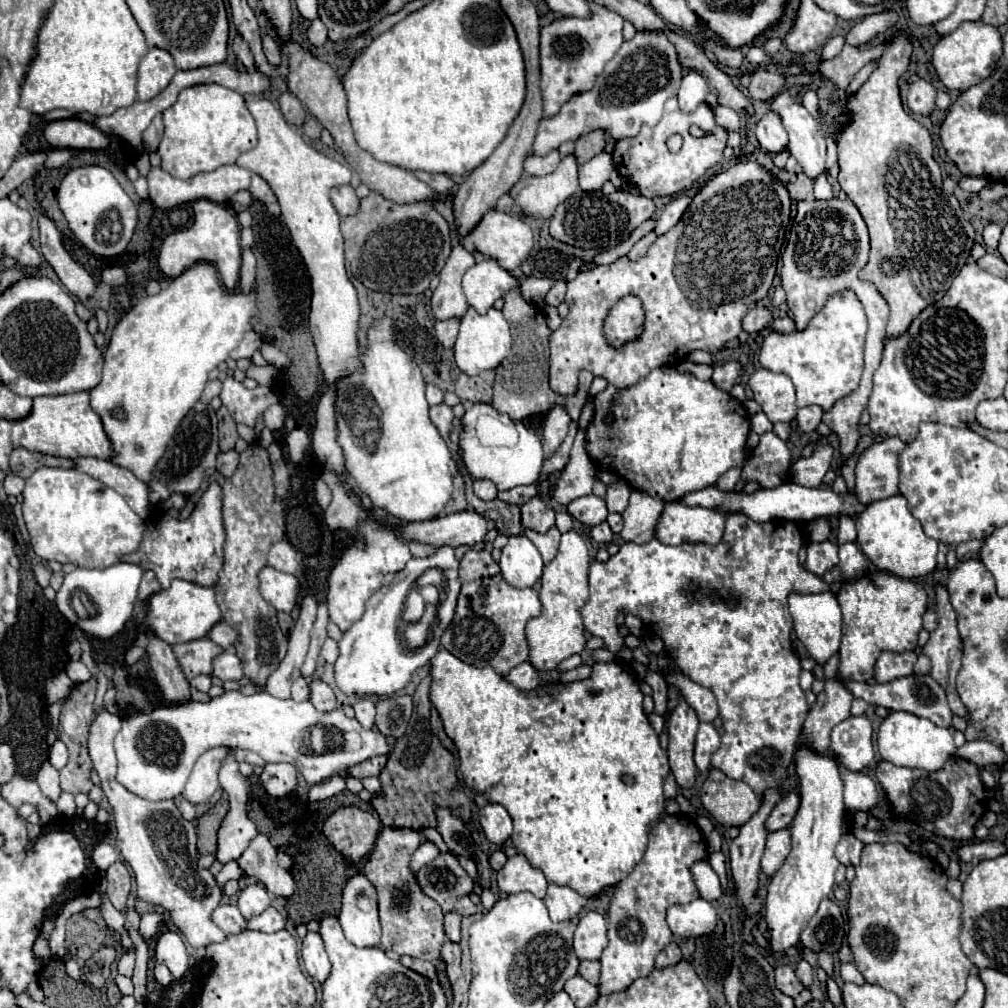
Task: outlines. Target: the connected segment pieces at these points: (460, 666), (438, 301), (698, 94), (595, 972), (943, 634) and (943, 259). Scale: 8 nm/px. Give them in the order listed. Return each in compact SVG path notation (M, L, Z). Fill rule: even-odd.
M441 648L429 662L429 676L431 702L459 750L463 782L485 794L489 802L507 808L515 826L513 844L535 868L543 870L547 882L593 896L605 886L615 886L635 868L649 844L649 826L665 808L661 782L669 774L669 760L643 716L643 692L627 662L595 662L587 680L523 692L491 666L469 666ZM623 776L633 776L633 784L625 784Z
M455 244L451 256L447 258L447 264L439 274L441 282L431 296L431 306L437 320L447 320L453 316L461 318L467 312L469 304L461 288L461 278L465 270L471 268L473 264L475 264L473 254L467 252L461 244Z
M689 70L683 76L681 88L679 88L679 106L683 112L695 110L701 102L705 102L705 96L709 94L709 82L703 74L697 74L697 70Z
M583 960L579 964L579 976L583 976L591 984L597 984L599 982L599 962L597 960Z
M939 584L939 586L935 588L935 592L937 592L939 626L931 632L929 642L923 646L923 654L931 658L931 664L933 664L933 668L931 668L931 676L933 676L933 678L945 688L945 692L947 692L947 700L949 700L949 706L951 706L951 710L953 710L953 714L961 716L963 720L969 720L969 712L967 712L965 704L959 700L957 692L955 692L955 676L957 676L957 672L961 670L961 652L963 652L961 636L959 636L959 632L957 632L957 618L955 618L957 614L955 614L955 610L953 610L951 602L949 602L947 588L945 588L943 584Z
M897 30L889 46L877 60L877 68L871 72L869 80L849 98L845 98L841 110L849 114L849 120L841 126L837 136L839 144L839 176L837 182L847 198L859 208L871 236L869 262L861 270L861 278L877 286L891 308L887 334L897 336L909 328L915 316L933 302L941 300L949 290L953 278L967 264L971 248L975 244L975 230L961 210L959 200L945 194L941 188L941 170L933 160L933 142L929 130L903 110L899 96L899 78L907 72L913 44L903 30Z

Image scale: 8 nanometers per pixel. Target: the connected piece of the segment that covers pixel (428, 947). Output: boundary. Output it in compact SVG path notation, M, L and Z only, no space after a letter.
M383 828L373 852L369 854L363 874L375 884L379 896L379 918L383 928L381 948L435 962L439 958L439 948L445 942L443 912L435 900L421 892L413 872L409 870L409 858L421 842L423 838L415 830Z

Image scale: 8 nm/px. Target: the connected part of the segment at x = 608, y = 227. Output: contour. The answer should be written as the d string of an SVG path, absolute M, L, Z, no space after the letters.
M579 190L565 202L561 202L551 218L549 232L553 238L577 246L577 248L599 248L609 250L621 242L625 242L631 232L641 226L645 220L653 218L655 202L645 196L635 196L631 192L583 192Z

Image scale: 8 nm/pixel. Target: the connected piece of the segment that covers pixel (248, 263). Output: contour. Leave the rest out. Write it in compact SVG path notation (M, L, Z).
M243 250L243 264L241 264L241 278L239 290L253 290L255 284L255 256L251 250Z

